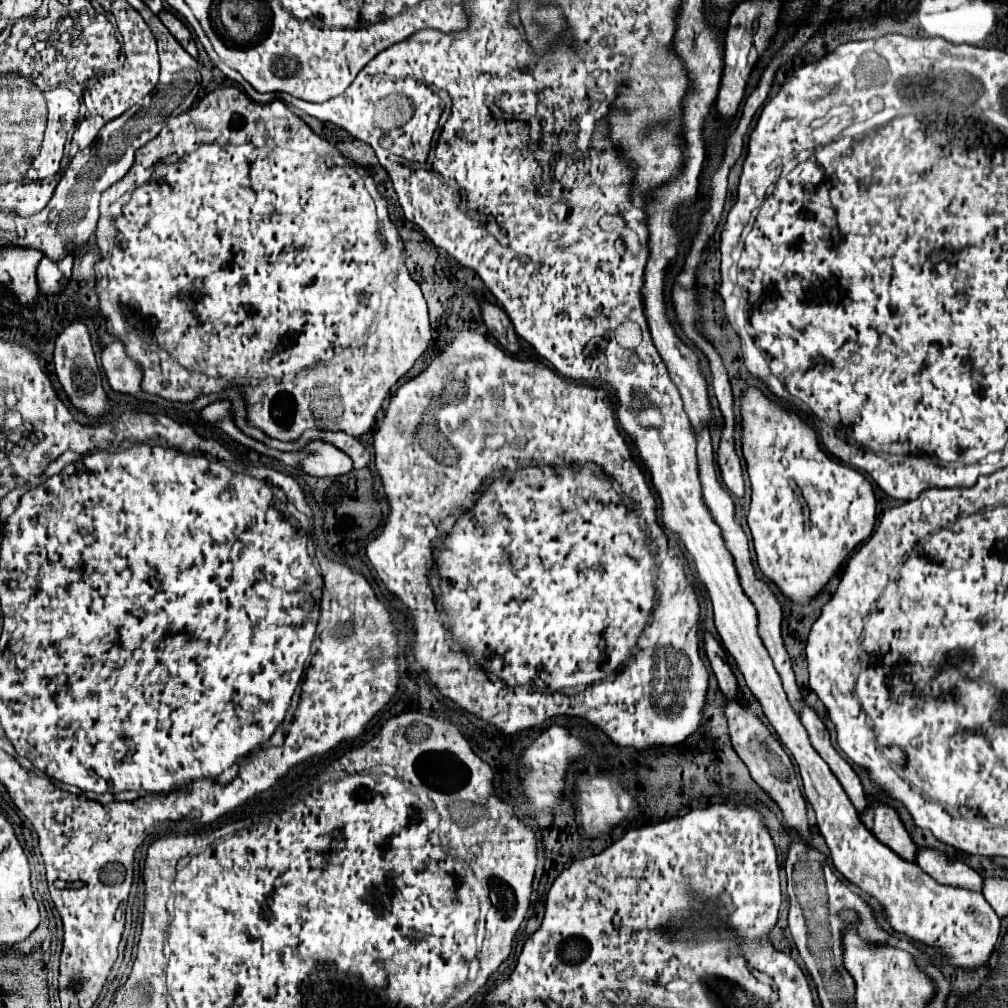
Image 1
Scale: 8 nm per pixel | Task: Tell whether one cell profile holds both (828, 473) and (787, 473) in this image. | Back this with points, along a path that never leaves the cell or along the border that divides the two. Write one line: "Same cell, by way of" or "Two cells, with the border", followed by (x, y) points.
Same cell, by way of (817, 479)

